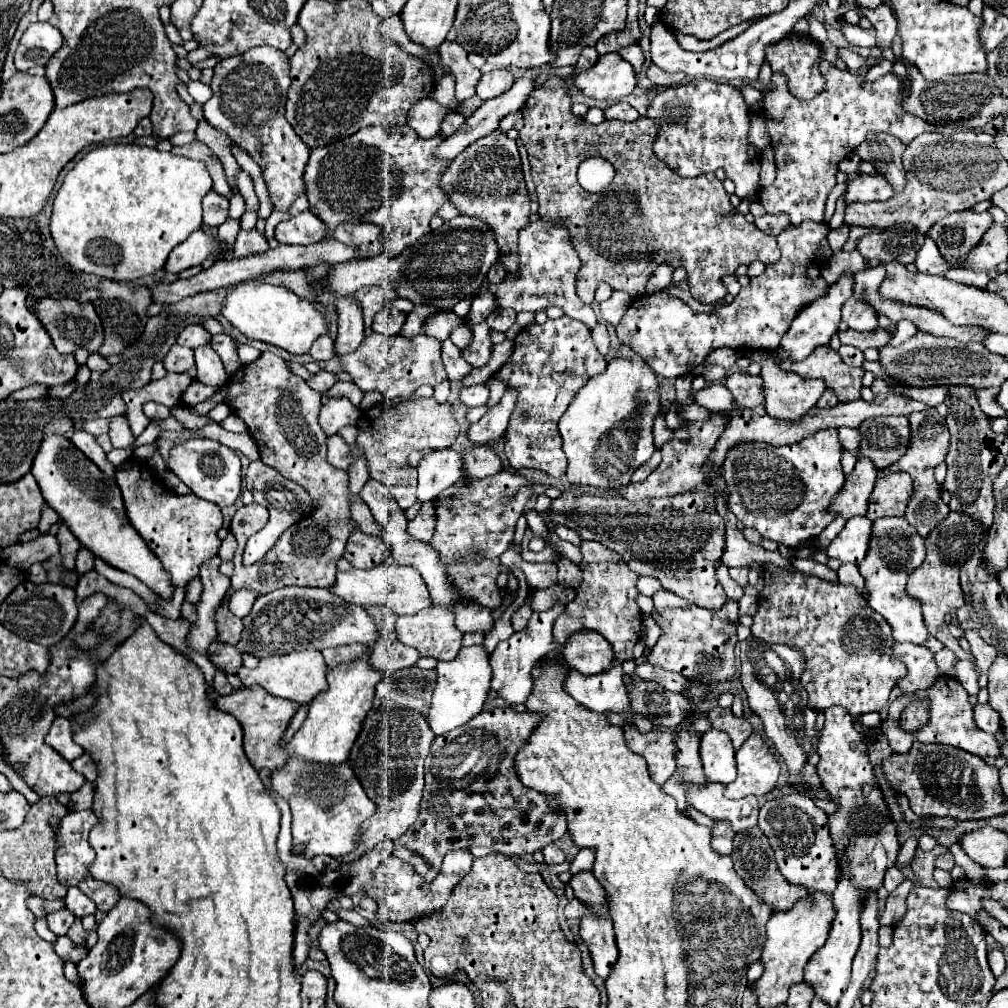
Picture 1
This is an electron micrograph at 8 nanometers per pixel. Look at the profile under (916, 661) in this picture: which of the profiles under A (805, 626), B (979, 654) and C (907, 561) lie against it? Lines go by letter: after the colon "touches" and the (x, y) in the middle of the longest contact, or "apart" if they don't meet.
A: touches (900, 661)
B: apart
C: touches (916, 644)

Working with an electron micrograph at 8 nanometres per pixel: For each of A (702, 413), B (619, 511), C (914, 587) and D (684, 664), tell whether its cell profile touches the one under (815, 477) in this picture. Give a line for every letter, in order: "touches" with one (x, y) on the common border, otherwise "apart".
A: apart
B: touches (725, 482)
C: apart
D: apart

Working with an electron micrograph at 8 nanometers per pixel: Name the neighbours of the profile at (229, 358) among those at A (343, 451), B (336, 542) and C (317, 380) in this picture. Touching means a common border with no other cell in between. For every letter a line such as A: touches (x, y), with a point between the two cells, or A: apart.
A: apart
B: touches (236, 370)
C: apart

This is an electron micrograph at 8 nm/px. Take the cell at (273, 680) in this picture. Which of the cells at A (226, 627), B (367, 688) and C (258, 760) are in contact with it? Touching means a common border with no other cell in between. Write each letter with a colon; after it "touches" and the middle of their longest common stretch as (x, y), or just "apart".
A: apart
B: touches (324, 690)
C: touches (273, 694)

